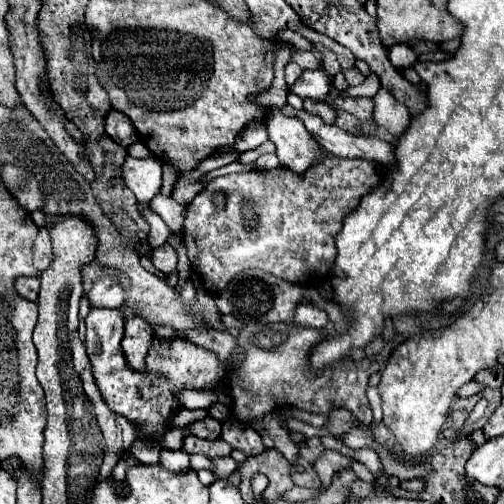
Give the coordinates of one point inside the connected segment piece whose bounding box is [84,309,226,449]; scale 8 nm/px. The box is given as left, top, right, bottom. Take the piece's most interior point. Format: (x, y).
(149, 399)

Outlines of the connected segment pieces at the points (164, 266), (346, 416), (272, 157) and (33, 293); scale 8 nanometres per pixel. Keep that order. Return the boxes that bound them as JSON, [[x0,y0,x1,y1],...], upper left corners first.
[[152,243,178,275],[326,409,362,437],[255,153,279,170],[16,277,40,301]]

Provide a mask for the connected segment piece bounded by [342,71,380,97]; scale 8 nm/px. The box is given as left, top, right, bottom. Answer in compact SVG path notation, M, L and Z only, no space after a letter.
M370 71L370 75L366 77L366 81L358 87L350 87L346 89L342 95L344 97L360 97L360 95L366 95L366 97L372 97L374 93L378 93L380 89L380 81L378 81L378 75L374 71Z

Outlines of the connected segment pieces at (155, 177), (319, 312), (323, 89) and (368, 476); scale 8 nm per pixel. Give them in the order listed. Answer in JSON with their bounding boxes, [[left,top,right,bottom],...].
[[124,155,162,201],[294,303,328,329],[290,67,332,101],[351,460,375,483]]

